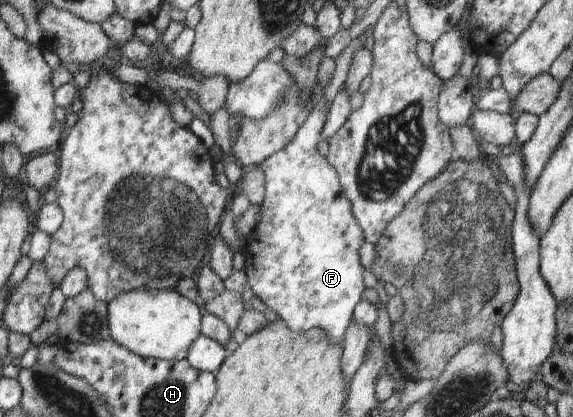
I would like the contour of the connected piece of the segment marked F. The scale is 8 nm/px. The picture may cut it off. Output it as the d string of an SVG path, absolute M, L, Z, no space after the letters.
M316 97L316 106L311 111L309 118L301 125L294 139L287 144L282 151L277 151L275 154L267 157L259 166L259 170L264 173L264 177L266 178L264 184L264 198L259 204L262 210L262 217L257 223L257 226L255 226L254 231L243 239L244 255L247 258L247 261L244 263L244 270L248 278L247 283L251 286L254 295L257 296L267 308L271 308L279 319L284 320L285 324L293 332L300 333L312 328L322 328L332 343L339 343L341 345L345 331L352 321L354 308L361 300L361 294L363 294L366 288L363 283L363 271L365 268L360 263L359 252L360 246L364 243L364 232L353 216L351 202L349 202L349 199L343 192L337 171L327 162L326 157L317 150L317 144L323 139L320 134L327 116L324 112L325 108L323 107L323 103L319 103L317 101L318 98L319 97Z

